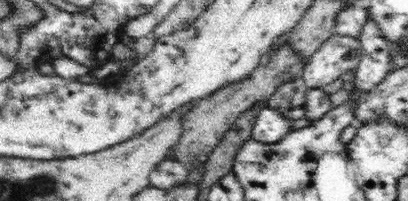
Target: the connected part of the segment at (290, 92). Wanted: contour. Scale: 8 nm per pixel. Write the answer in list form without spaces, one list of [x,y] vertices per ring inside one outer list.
[[[302,78],[288,81],[287,84],[284,84],[272,94],[266,106],[280,111],[282,115],[292,120],[306,119],[308,114],[306,94],[308,94],[308,91],[308,86]]]

